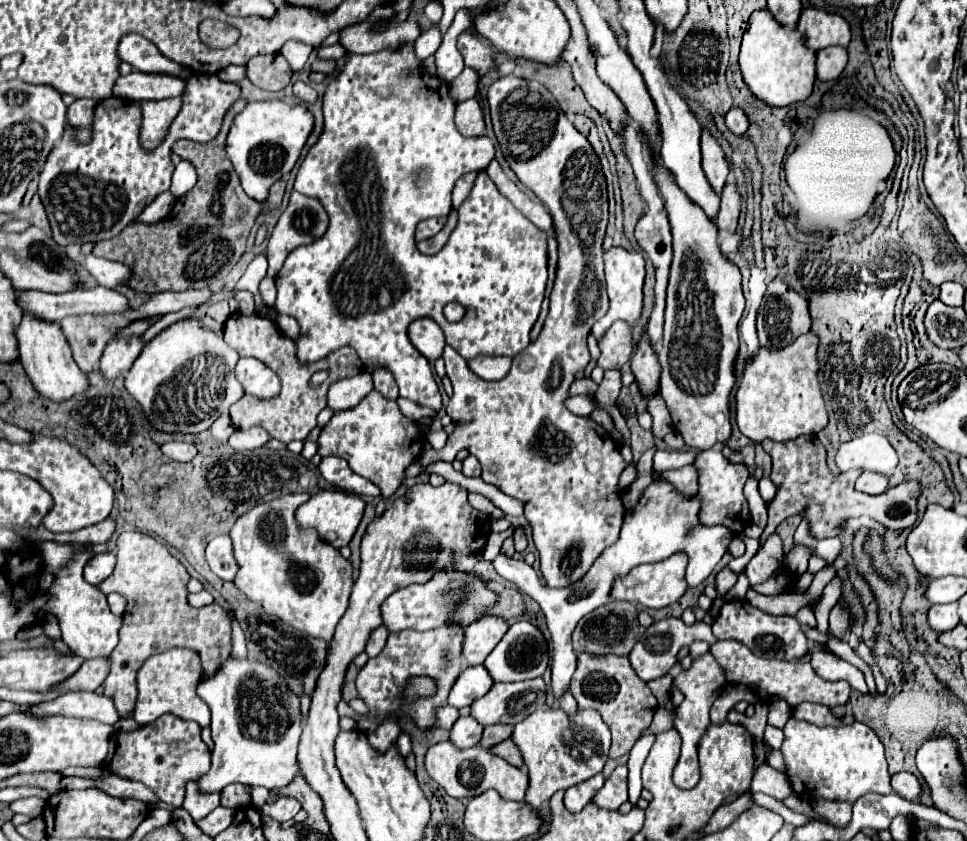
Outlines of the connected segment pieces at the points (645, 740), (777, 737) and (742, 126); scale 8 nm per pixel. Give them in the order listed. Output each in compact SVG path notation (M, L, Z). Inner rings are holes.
M645 734L635 742L635 746L629 754L629 762L627 762L627 768L629 768L629 798L631 798L633 804L637 804L641 788L643 788L641 786L641 766L645 762L653 742L655 742L655 734Z
M767 724L767 728L765 728L765 740L767 740L767 744L769 744L771 748L779 748L781 742L783 742L783 732L781 732L779 728Z
M735 106L727 112L725 124L727 124L727 128L729 128L733 134L737 134L737 136L743 136L743 134L747 132L747 128L749 128L749 120L747 120L745 112L743 112L741 108L735 108Z

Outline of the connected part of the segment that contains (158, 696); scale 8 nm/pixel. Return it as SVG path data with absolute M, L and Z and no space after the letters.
M175 648L175 650L167 650L163 654L151 656L143 664L143 668L139 670L139 676L137 676L139 696L137 696L137 704L135 704L135 722L149 724L149 722L157 720L161 714L171 712L175 716L181 716L183 720L195 720L203 728L209 726L209 722L211 722L209 708L195 694L199 676L201 676L201 662L199 662L197 652L193 652L193 650Z

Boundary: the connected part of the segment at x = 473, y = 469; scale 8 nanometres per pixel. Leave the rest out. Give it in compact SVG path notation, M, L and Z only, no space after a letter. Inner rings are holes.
M467 456L463 460L463 470L461 470L465 476L481 476L481 464L475 456Z

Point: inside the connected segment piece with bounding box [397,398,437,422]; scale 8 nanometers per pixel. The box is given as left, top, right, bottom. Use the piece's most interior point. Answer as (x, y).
(412, 411)

